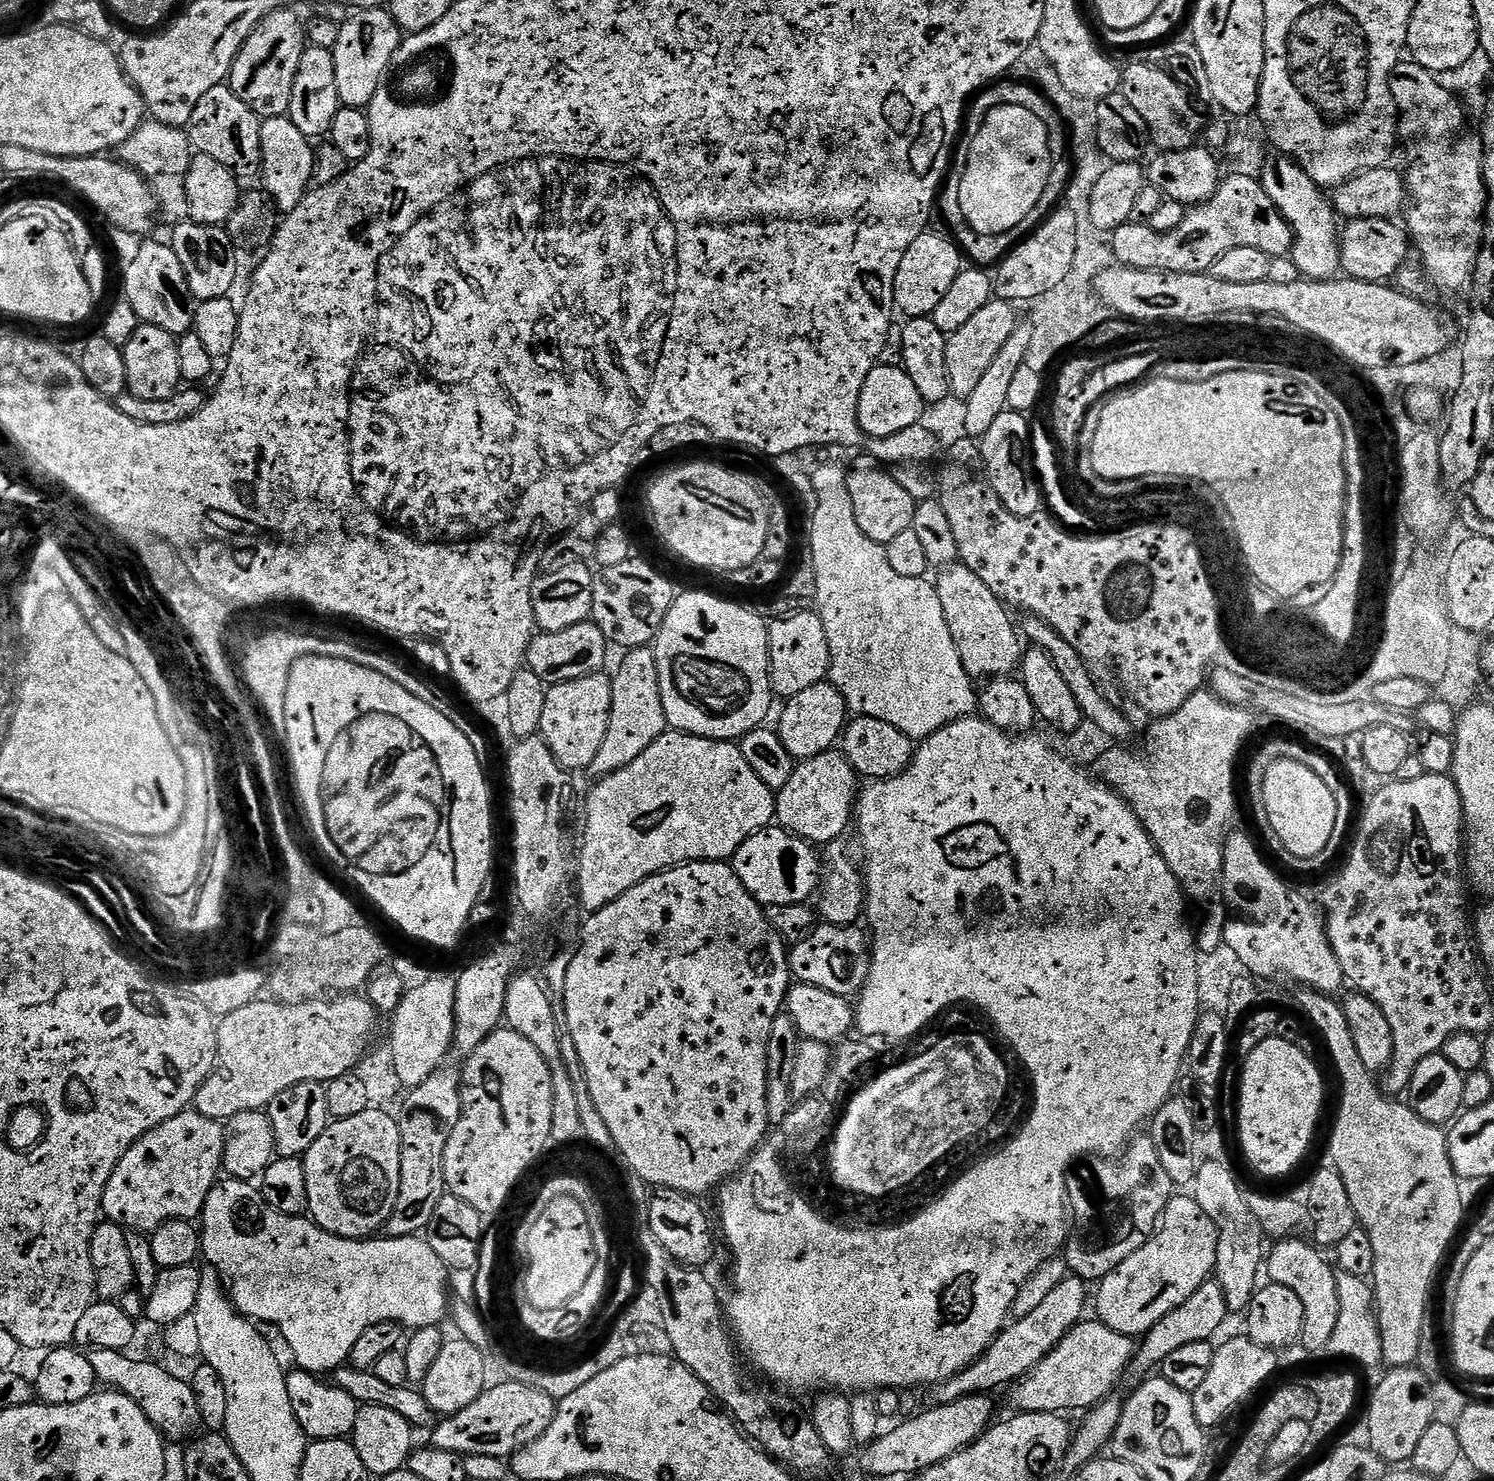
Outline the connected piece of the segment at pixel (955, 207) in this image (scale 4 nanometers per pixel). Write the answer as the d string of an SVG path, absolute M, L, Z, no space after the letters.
M1062 158L1062 162L1052 162L1052 173L1048 179L1046 190L1042 194L1042 198L1038 202L1038 206L1034 206L1034 210L1030 210L1030 214L1024 219L1022 227L1015 228L1009 232L1003 232L997 236L990 234L978 234L978 230L974 230L966 222L966 218L960 209L960 199L958 198L958 190L960 189L960 172L956 170L949 171L945 175L943 185L938 193L938 212L944 215L946 223L952 227L951 235L960 246L960 251L965 257L968 256L973 265L991 266L999 265L1000 261L1025 239L1026 233L1031 234L1052 215L1054 209L1061 203L1062 197L1065 195L1065 189L1068 187L1069 179L1073 174L1073 161L1070 158Z

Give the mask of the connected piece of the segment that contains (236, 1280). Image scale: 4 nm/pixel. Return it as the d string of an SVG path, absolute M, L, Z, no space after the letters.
M231 1178L221 1179L210 1190L198 1224L203 1259L208 1259L205 1261L220 1273L220 1279L230 1289L232 1303L236 1305L243 1316L248 1317L253 1322L274 1322L278 1326L278 1330L282 1330L286 1342L290 1342L290 1350L294 1350L296 1364L305 1372L332 1374L335 1373L337 1368L345 1367L349 1363L354 1350L354 1342L358 1342L358 1338L362 1338L362 1334L366 1334L366 1330L370 1330L370 1326L378 1326L382 1322L394 1322L408 1330L435 1328L443 1325L445 1323L443 1320L446 1320L449 1315L448 1276L450 1276L450 1270L444 1265L442 1258L438 1258L438 1254L434 1254L434 1250L428 1244L427 1239L421 1238L419 1235L388 1236L383 1238L384 1240L380 1240L381 1238L347 1240L322 1230L307 1215L287 1216L278 1210L274 1210L274 1206L270 1206L266 1202L263 1192L255 1183Z

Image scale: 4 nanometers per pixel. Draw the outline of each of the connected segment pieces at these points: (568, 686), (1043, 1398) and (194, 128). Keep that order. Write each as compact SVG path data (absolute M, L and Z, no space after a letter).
M599 671L593 676L553 684L545 694L539 735L550 746L556 761L569 773L576 774L579 768L591 769L594 758L598 758L598 750L602 750L602 738L606 738L612 709L612 682L604 675Z
M1085 1318L1072 1327L1038 1366L1011 1385L1012 1404L1016 1407L1013 1409L1057 1414L1072 1412L1075 1408L1091 1410L1115 1393L1112 1391L1119 1386L1133 1360L1133 1337L1110 1330L1110 1326L1100 1323L1099 1319Z
M227 83L214 86L214 90L208 91L194 106L194 114L186 126L188 139L192 142L192 147L196 152L210 154L210 158L215 158L222 162L231 172L235 172L237 177L244 176L259 177L262 172L262 161L260 158L260 126L261 117L256 116L234 94Z

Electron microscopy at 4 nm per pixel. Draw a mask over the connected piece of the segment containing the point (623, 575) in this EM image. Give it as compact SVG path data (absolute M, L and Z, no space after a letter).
M629 558L618 566L600 568L592 577L592 589L594 598L592 599L592 623L602 630L604 637L608 639L609 645L620 647L620 650L629 648L642 648L651 645L656 636L660 633L662 622L670 610L673 600L676 599L677 589L672 589L672 584L656 568L651 568L644 560Z

